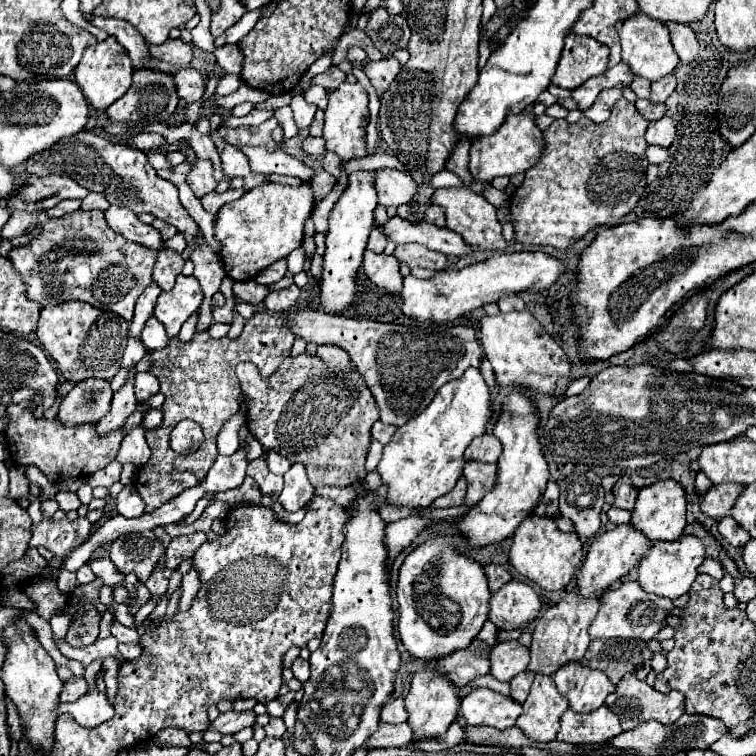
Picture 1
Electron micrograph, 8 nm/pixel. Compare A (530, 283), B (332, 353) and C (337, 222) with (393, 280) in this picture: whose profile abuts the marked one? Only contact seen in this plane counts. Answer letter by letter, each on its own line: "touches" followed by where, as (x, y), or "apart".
A: touches (402, 285)
B: apart
C: touches (362, 258)

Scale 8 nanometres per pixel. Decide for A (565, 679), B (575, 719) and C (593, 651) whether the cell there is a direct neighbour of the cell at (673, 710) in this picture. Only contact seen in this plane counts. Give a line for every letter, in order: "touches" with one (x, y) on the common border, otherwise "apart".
A: touches (608, 694)
B: touches (616, 715)
C: touches (630, 673)

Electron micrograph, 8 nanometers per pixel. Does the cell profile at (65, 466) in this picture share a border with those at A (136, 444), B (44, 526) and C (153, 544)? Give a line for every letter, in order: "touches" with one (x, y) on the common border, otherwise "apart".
A: touches (119, 446)
B: apart
C: apart

